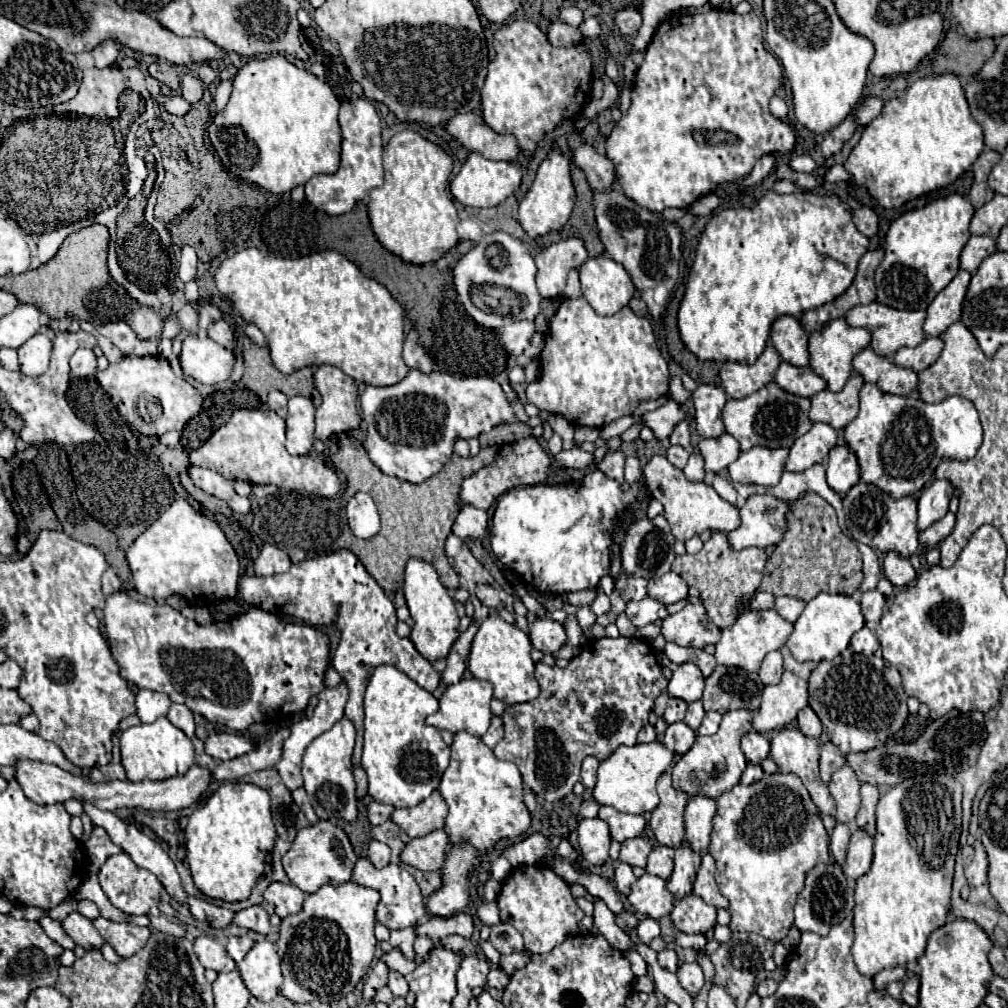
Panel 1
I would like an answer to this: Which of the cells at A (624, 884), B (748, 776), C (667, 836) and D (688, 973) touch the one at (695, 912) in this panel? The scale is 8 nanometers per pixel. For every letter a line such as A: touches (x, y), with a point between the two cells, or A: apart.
A: apart
B: apart
C: apart
D: apart

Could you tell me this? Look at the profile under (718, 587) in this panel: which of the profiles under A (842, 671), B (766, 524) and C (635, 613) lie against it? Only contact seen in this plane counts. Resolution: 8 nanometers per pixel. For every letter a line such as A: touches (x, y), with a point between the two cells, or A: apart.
A: apart
B: touches (741, 549)
C: apart

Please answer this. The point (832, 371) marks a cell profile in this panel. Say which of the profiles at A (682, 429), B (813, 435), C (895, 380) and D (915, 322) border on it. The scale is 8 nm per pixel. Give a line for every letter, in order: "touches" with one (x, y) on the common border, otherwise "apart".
A: apart
B: apart
C: touches (855, 355)
D: touches (859, 327)

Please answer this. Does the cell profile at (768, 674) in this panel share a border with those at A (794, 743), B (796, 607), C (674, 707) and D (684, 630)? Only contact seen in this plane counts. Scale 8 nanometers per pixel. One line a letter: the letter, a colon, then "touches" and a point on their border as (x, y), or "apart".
A: apart
B: apart
C: apart
D: apart

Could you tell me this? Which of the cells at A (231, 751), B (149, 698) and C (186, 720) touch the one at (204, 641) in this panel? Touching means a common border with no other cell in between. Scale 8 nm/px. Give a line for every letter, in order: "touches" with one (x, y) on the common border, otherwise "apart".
A: touches (231, 731)
B: touches (157, 691)
C: touches (184, 705)

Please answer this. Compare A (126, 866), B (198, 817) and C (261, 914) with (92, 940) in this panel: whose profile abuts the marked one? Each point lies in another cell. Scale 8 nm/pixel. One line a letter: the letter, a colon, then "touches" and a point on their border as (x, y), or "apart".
A: apart
B: apart
C: apart

